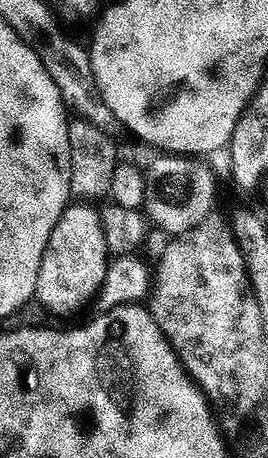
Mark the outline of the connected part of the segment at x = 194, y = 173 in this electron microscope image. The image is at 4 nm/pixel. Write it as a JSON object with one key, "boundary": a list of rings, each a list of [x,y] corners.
{"boundary":[[[157,155],[149,166],[144,166],[145,202],[143,213],[168,235],[176,235],[193,229],[204,217],[214,212],[213,195],[217,191],[217,181],[213,173],[204,165],[204,160],[189,155]]]}

